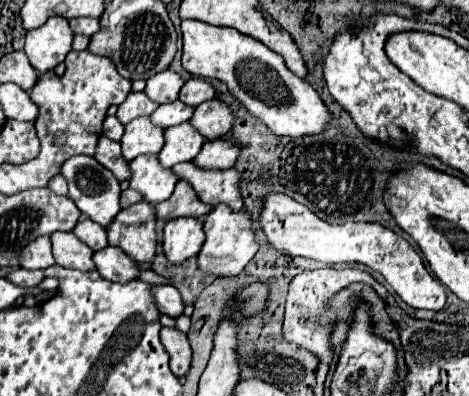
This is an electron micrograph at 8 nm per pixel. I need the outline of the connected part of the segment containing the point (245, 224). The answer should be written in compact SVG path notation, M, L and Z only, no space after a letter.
M219 204L219 206L215 206L215 210L211 214L205 216L203 230L205 230L207 238L197 256L199 268L203 272L211 272L217 276L237 276L251 262L251 258L255 256L255 252L259 248L259 242L257 242L253 224L251 224L251 216L247 210L233 212L227 204Z

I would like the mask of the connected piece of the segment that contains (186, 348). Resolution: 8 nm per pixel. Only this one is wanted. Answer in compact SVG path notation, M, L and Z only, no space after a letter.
M163 328L161 330L161 342L165 346L165 350L169 352L169 366L173 370L173 374L177 378L183 378L189 368L191 368L191 346L189 346L189 340L187 336L177 330L177 328Z

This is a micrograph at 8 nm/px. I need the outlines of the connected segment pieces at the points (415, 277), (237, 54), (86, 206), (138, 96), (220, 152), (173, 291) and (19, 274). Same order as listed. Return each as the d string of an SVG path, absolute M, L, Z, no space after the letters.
M271 192L263 204L261 226L269 242L281 252L287 252L291 256L313 258L323 264L359 262L371 268L373 272L379 272L407 306L435 312L439 312L445 306L443 284L427 272L421 256L411 248L411 244L405 238L381 224L327 224L325 220L309 212L309 208L305 208L303 204L297 204L285 194Z
M183 20L181 32L183 68L193 76L223 80L229 86L229 92L233 92L233 96L237 96L255 118L261 118L273 134L301 138L317 134L333 122L333 116L329 116L329 110L311 84L289 72L281 56L273 54L261 42L251 40L237 30L209 26L195 20Z
M73 156L73 158L69 158L63 164L61 174L69 182L69 198L77 204L77 208L87 218L91 218L93 222L97 222L103 228L107 228L115 220L117 212L121 210L121 204L119 204L119 196L121 196L119 180L91 156Z
M131 92L127 96L127 100L119 106L117 118L121 124L129 124L131 120L135 120L139 116L149 116L155 108L157 108L157 102L149 100L149 96L145 92Z
M229 138L205 142L197 158L193 160L199 168L233 168L239 156L239 148Z
M153 286L153 296L161 314L179 318L183 314L183 300L177 288L173 286Z
M17 268L17 270L13 270L7 276L7 280L13 282L13 284L17 284L17 286L37 286L37 284L41 284L43 278L45 278L43 270L29 272L29 270L23 270L23 268Z

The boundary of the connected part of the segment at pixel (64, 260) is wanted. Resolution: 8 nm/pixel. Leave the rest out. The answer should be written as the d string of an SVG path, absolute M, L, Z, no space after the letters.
M57 232L51 236L53 240L53 256L59 266L75 268L81 272L95 270L93 250L83 244L73 232Z

